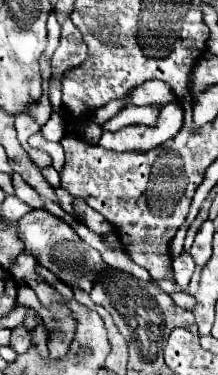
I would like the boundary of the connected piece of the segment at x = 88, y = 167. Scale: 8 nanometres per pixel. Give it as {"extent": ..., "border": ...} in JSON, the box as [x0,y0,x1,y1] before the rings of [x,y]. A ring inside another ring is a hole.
{"extent":[60,128,196,286],"border":[[[70,128],[66,136],[60,140],[66,152],[66,162],[64,168],[60,170],[60,186],[72,196],[84,198],[88,206],[100,212],[114,226],[118,238],[124,244],[126,254],[138,266],[146,268],[154,282],[170,280],[176,286],[170,256],[170,240],[186,220],[196,190],[184,190],[184,194],[176,198],[176,210],[172,210],[172,214],[156,214],[156,210],[148,206],[148,178],[152,178],[152,150],[144,154],[114,152],[98,144],[90,144],[78,136],[80,136],[78,128]]]}

